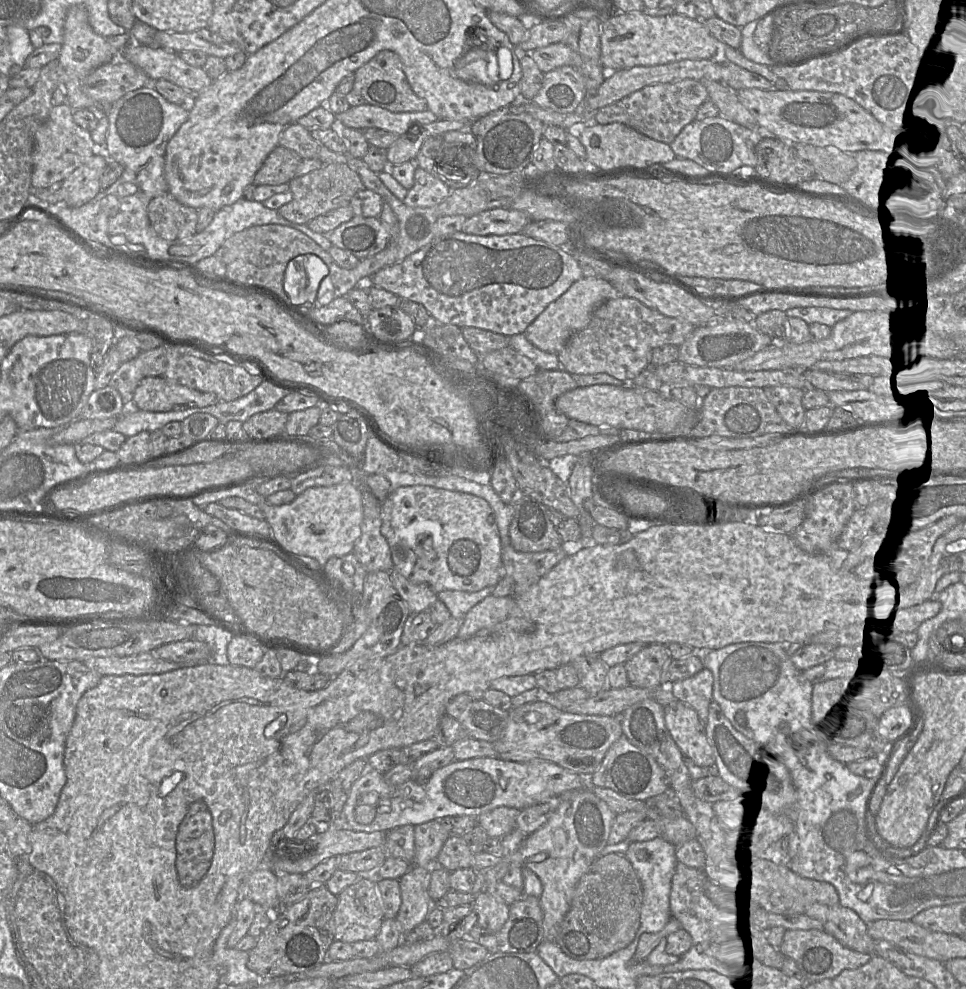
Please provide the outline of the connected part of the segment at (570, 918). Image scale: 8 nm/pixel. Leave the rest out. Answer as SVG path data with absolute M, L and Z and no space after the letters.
M612 852L598 857L576 884L555 943L576 960L605 958L634 940L640 926L642 902L641 882L625 854Z

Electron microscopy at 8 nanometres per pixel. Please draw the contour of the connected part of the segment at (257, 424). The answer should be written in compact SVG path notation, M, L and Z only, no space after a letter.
M273 408L259 412L246 420L243 425L250 439L273 439L284 437L289 413Z

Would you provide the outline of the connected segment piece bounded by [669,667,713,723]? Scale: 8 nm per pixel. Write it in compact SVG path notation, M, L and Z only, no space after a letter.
M704 667L695 675L669 686L677 700L691 706L704 723L707 721L709 705L713 700L713 674L708 668Z

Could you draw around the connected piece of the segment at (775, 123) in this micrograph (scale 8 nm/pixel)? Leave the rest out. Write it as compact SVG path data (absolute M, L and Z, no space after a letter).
M746 88L738 90L737 96L756 118L760 127L785 142L818 147L832 146L848 154L864 150L883 151L913 166L922 167L924 163L928 163L926 155L908 143L899 131L887 128L856 101L844 95Z

